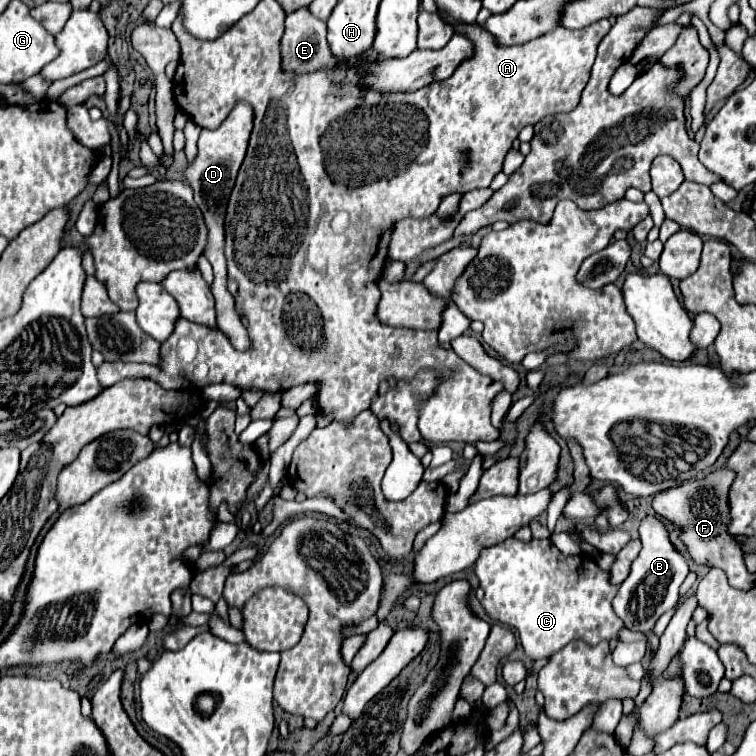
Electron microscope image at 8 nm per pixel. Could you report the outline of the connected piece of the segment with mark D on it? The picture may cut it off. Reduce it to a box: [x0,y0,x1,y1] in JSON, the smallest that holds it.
[184,103,254,349]

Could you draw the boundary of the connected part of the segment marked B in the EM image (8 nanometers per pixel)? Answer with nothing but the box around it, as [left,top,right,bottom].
[612,515,690,635]

